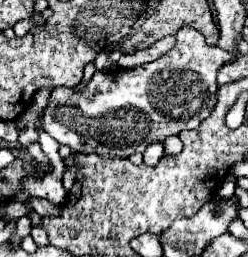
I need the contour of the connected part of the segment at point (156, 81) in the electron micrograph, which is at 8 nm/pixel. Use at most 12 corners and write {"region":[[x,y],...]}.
{"region":[[185,26],[131,70],[59,86],[41,126],[127,158],[211,112],[231,54]]}

